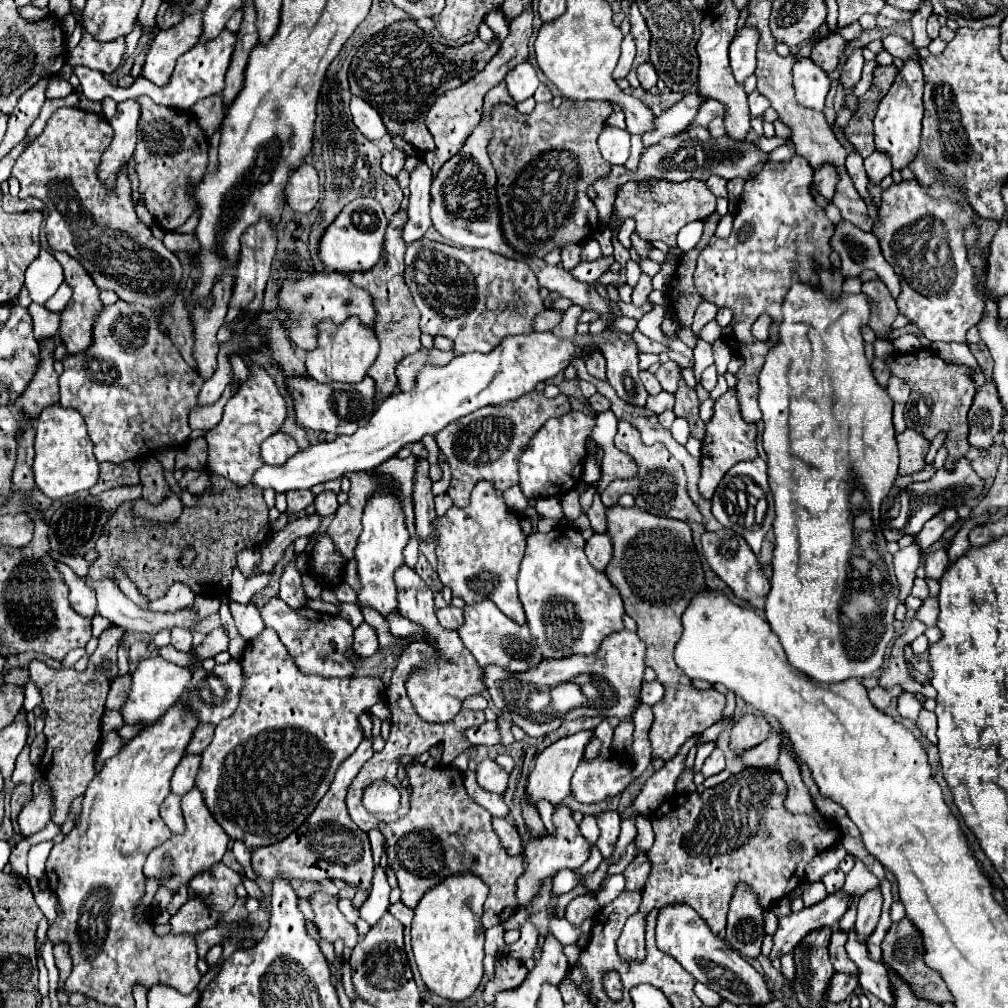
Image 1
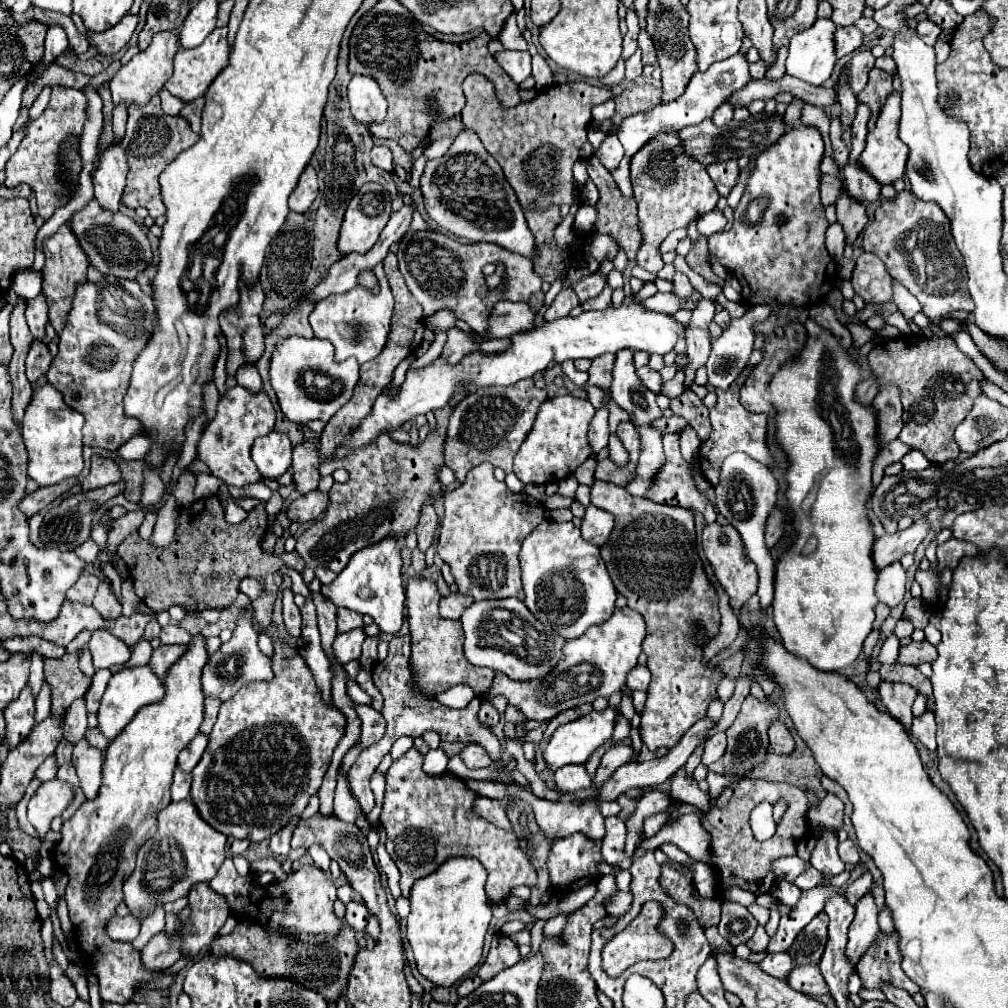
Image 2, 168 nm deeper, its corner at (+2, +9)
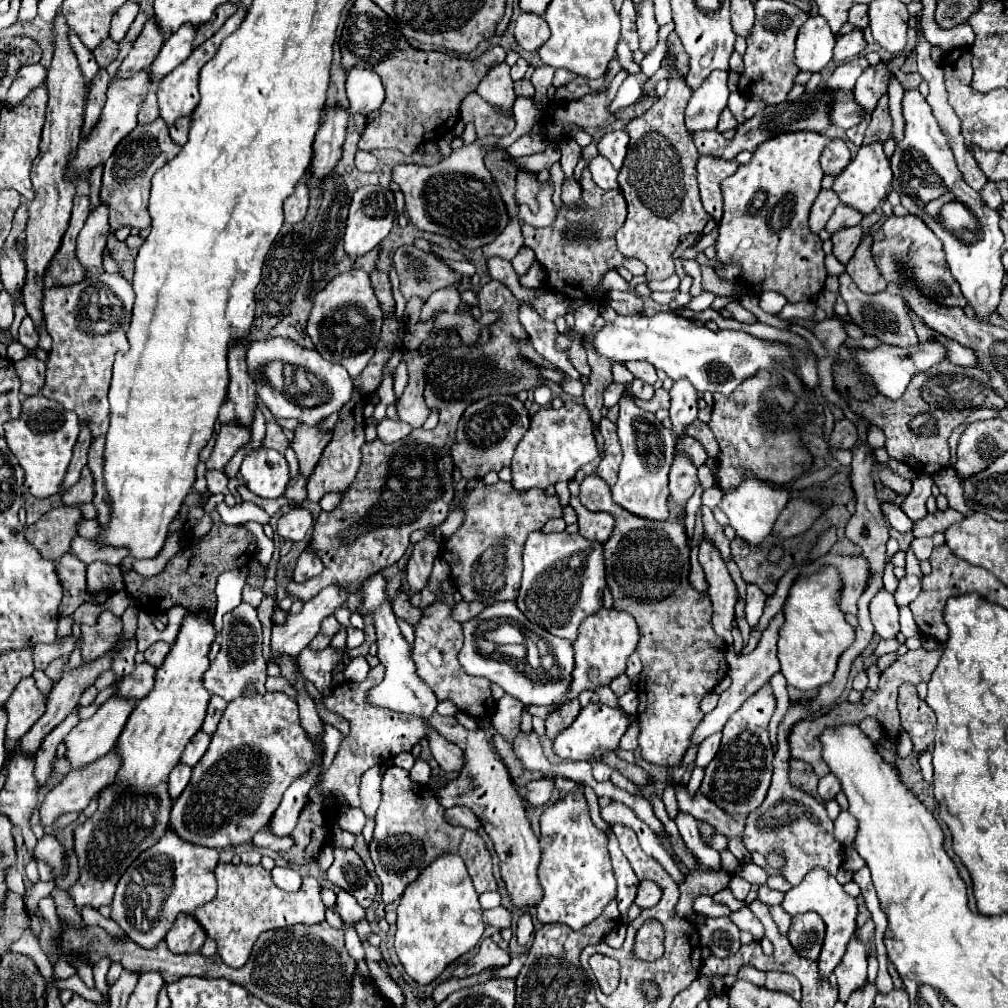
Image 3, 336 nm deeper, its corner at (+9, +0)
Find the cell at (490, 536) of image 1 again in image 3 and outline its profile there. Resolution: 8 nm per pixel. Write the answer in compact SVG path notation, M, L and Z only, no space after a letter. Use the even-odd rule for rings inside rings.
M471 480L467 492L461 496L461 506L465 510L465 522L445 542L443 550L443 560L451 566L457 590L467 602L483 600L483 604L495 604L515 600L523 572L523 544L529 532L541 530L547 520L563 514L557 494L549 496L539 488L515 490L511 482L501 480L491 486L483 480Z

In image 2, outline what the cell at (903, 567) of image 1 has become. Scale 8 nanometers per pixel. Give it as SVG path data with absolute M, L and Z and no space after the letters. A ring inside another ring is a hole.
M894 561L880 571L876 593L878 593L878 599L888 607L896 607L898 603L902 603L906 593L906 571L900 561Z

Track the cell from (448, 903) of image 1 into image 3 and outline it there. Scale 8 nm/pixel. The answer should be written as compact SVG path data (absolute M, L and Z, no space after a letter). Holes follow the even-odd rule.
M441 854L411 882L397 908L395 950L405 972L419 984L431 984L453 960L473 950L485 932L479 894L475 892L463 858Z

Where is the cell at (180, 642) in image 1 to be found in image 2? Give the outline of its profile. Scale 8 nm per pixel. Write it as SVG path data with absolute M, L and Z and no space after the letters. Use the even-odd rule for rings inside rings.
M170 623L170 625L162 627L162 633L160 633L160 641L164 645L174 645L174 643L188 645L190 639L192 639L192 635L186 629L182 629L180 625L176 625L176 623Z

